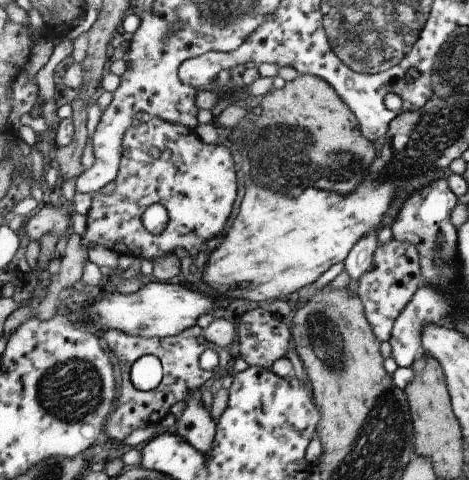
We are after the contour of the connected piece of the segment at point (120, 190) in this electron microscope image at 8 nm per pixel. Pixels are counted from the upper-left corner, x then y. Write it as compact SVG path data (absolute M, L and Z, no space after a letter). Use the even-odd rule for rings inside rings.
M158 117L150 118L148 122L141 123L139 126L130 125L130 128L127 128L124 133L121 145L123 149L119 171L115 178L117 185L116 191L110 195L106 195L104 192L92 194L93 201L87 214L85 234L81 237L82 248L88 250L88 248L98 245L114 251L118 254L118 256L132 255L133 257L154 260L164 256L165 254L172 253L176 248L180 247L184 248L190 257L196 258L198 252L200 252L202 244L204 244L204 242L208 242L208 240L214 238L214 236L218 236L218 234L222 232L222 228L224 228L224 224L226 224L226 220L228 220L228 216L230 216L230 212L232 212L232 204L234 204L234 199L236 198L236 182L238 182L238 180L236 179L234 160L232 159L230 149L228 149L225 145L215 143L208 144L204 142L192 129L183 127L182 125L164 122L164 120ZM153 149L159 150L159 155L157 157L153 155ZM153 204L164 206L167 210L167 215L169 216L168 224L160 234L152 234L151 232L148 232L142 222L142 215L144 214L144 211Z

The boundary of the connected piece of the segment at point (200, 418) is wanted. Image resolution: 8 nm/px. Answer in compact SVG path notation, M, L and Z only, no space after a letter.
M194 391L185 398L185 408L175 422L175 430L194 448L209 455L213 449L217 424L202 403L201 396Z

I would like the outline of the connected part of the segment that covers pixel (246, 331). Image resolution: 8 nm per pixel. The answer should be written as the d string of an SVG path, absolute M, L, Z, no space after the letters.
M254 308L238 318L236 330L238 352L249 366L272 369L276 360L286 357L291 330L279 315Z

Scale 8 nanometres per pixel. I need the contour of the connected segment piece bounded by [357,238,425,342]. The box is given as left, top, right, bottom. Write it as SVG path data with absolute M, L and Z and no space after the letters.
M393 238L376 247L371 269L357 280L357 294L361 298L367 321L380 342L390 340L394 321L424 282L415 244Z

